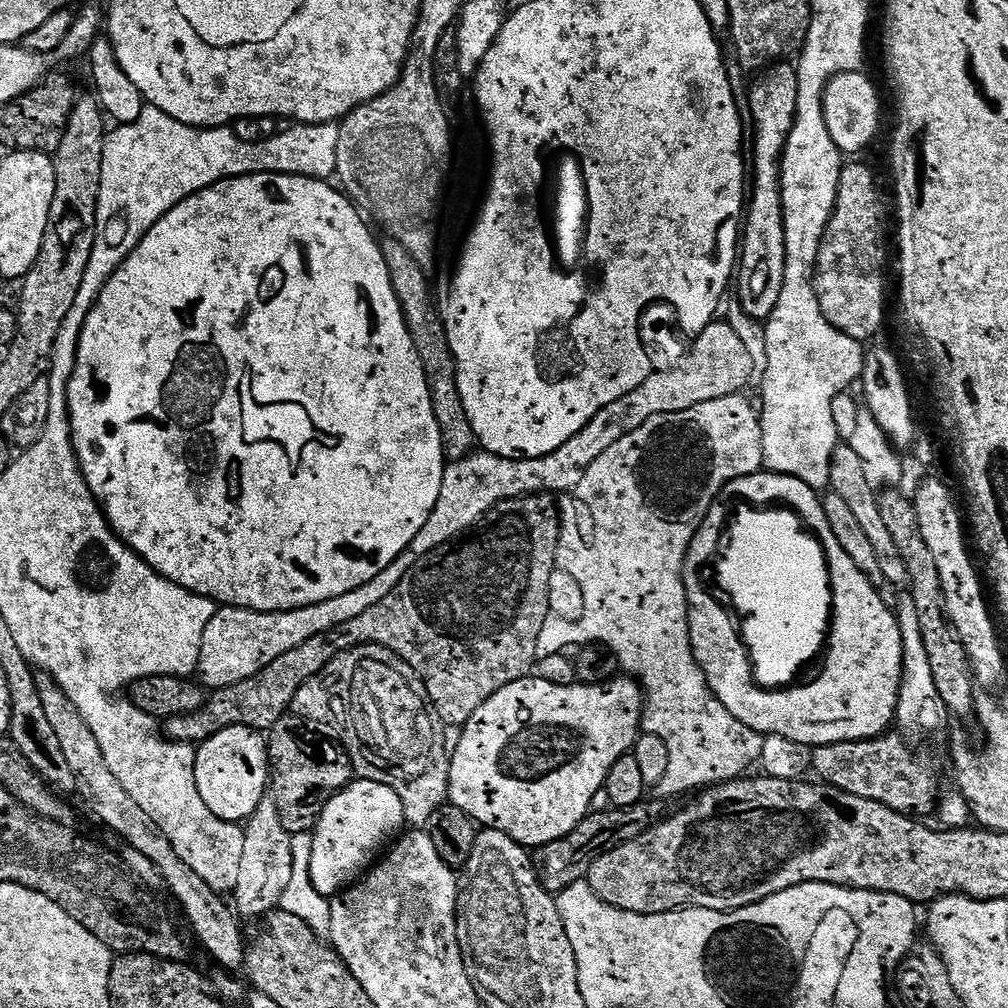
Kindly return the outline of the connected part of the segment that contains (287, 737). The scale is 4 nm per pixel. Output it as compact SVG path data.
M295 715L283 716L267 733L270 791L277 799L282 825L291 834L312 832L330 798L352 783L352 759L333 741L305 726Z

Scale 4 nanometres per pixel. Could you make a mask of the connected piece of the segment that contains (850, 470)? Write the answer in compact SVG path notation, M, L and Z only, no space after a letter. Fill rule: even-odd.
M837 443L834 454L830 458L830 488L831 491L841 495L849 504L851 512L856 515L858 523L862 526L862 531L868 535L868 539L878 553L878 566L882 566L882 574L885 581L890 585L908 583L908 570L906 562L898 554L898 546L894 543L894 537L890 535L888 527L882 523L882 510L878 510L880 501L877 489L870 486L870 481L866 479L866 469L862 467L862 458L858 458L858 453L852 449L851 443Z

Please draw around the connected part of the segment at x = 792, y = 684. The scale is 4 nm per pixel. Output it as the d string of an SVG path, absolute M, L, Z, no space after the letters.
M761 470L753 476L743 476L734 482L730 482L722 489L720 497L710 506L698 534L693 538L692 545L688 548L688 553L684 559L684 585L686 586L686 598L688 599L688 629L690 630L690 642L694 650L694 658L698 662L702 674L706 674L706 682L710 686L712 693L718 698L718 702L722 702L722 706L726 706L726 710L730 710L730 714L734 714L734 718L738 718L738 722L750 726L764 736L781 736L809 746L854 742L855 740L873 740L876 736L883 736L885 732L893 727L898 698L900 697L902 670L904 669L902 666L902 634L896 621L896 613L891 607L888 609L887 602L880 597L881 589L872 584L870 578L866 578L866 574L862 574L862 570L858 570L858 566L854 566L850 554L846 554L846 550L842 550L838 538L834 538L834 530L830 530L830 522L824 520L824 505L817 489L808 488L806 482L802 482L793 476L781 476L779 472L769 472L767 470Z

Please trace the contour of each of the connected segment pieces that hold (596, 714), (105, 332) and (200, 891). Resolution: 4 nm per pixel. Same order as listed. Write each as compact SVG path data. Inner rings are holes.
M624 674L600 684L558 686L539 678L510 682L494 698L486 698L463 725L458 746L450 756L448 800L466 810L477 825L505 832L529 850L554 842L588 817L610 766L631 753L642 734L645 703L644 689Z
M255 172L249 176L220 180L214 187L178 202L178 206L171 208L145 234L142 242L138 242L135 250L121 262L116 273L106 282L102 294L96 299L96 305L86 318L78 342L74 378L70 380L68 387L68 408L71 410L72 418L72 444L76 448L80 469L90 486L92 497L100 504L104 517L108 519L108 526L116 533L117 538L130 550L137 552L159 576L194 594L210 598L220 606L249 608L255 612L289 612L302 606L314 606L318 602L326 602L326 598L338 598L338 594L358 590L358 586L366 586L366 582L370 582L370 578L378 578L378 574L382 574L382 570L386 570L386 566L390 566L390 562L394 562L398 554L412 547L414 537L418 535L418 530L422 530L422 526L426 526L426 518L430 518L430 510L434 510L434 502L438 502L438 494L442 491L442 478L446 467L442 434L434 418L434 406L426 374L422 370L422 358L418 358L418 350L414 350L414 338L410 338L410 330L406 326L400 303L394 294L384 249L381 241L379 239L376 241L372 237L372 232L368 229L369 221L365 219L360 209L339 187L331 188L332 186L331 183L315 180L309 176Z
M44 674L37 679L36 685L40 691L42 698L42 706L46 709L46 719L49 720L54 734L61 744L62 750L66 753L66 759L73 770L76 791L75 793L84 800L85 804L90 808L91 812L110 830L118 834L123 843L136 848L138 852L144 854L146 858L152 860L158 866L162 876L164 876L165 889L178 900L197 940L201 946L224 968L224 970L233 972L245 965L246 962L246 944L242 942L242 932L238 926L240 924L235 911L231 905L223 901L225 900L221 893L213 890L190 866L179 858L177 851L170 844L170 840L166 838L166 834L162 832L162 828L158 826L150 814L146 814L146 810L135 802L130 794L126 793L118 778L110 771L110 766L106 763L106 758L102 758L102 750L98 746L98 738L94 738L94 733L90 730L90 726L86 726L86 718L82 718L82 714L78 714L78 710L74 706L74 702L70 702L70 698L66 698L66 694L61 688L56 686L55 680L51 676Z

